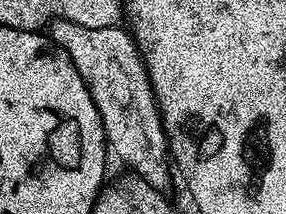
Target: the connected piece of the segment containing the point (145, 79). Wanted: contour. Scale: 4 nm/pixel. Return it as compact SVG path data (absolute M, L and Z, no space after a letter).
M56 19L49 24L48 37L59 51L69 57L72 65L76 65L76 73L80 73L96 105L96 113L100 113L109 154L113 158L115 155L124 166L131 167L134 170L131 172L152 185L152 189L165 192L170 183L170 171L172 175L170 152L146 64L133 36L118 25L84 29L84 25Z

